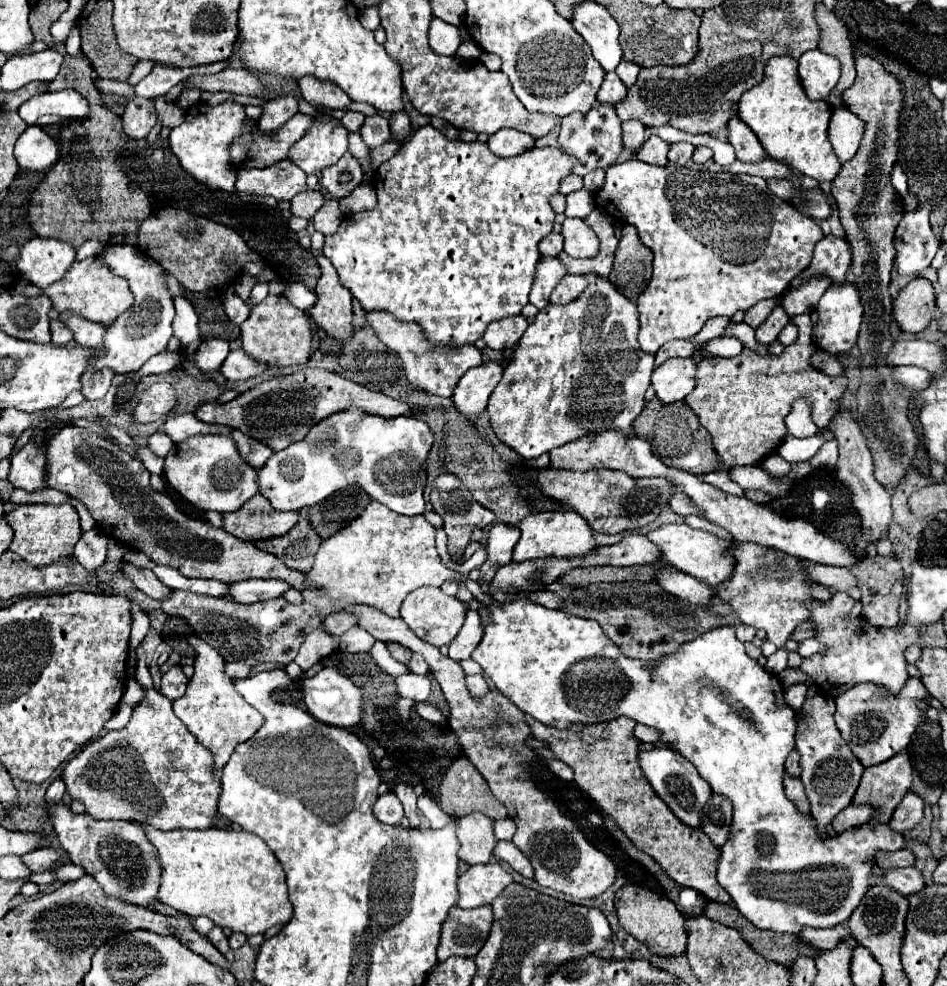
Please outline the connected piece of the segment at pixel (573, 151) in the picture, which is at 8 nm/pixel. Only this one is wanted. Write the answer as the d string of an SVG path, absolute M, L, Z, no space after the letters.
M599 104L593 106L589 112L581 114L581 112L573 112L571 116L565 116L561 120L561 134L559 134L559 148L577 158L575 166L573 166L573 174L577 176L585 176L597 168L609 168L621 154L623 150L623 140L621 140L621 120L615 114L613 106L607 104Z

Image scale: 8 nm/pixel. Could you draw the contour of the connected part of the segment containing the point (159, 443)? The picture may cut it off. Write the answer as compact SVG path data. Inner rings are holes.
M155 432L153 436L149 436L149 442L147 442L147 446L157 454L157 456L167 456L167 452L171 450L171 446L173 446L173 442L171 442L171 438L165 434L165 432Z

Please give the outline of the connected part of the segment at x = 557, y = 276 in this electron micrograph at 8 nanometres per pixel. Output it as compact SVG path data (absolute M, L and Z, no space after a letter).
M541 258L537 264L535 282L529 294L529 302L535 304L539 310L549 304L549 296L559 280L567 274L567 268L561 264L559 258Z

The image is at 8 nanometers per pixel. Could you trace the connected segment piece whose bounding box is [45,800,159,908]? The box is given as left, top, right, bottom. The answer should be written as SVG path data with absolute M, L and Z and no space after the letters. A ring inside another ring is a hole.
M63 800L57 804L45 802L45 806L45 820L55 830L71 862L91 874L107 894L119 896L129 904L139 904L145 908L151 908L151 902L157 902L159 858L155 856L155 846L147 840L145 832L135 822L95 820L89 814L73 814Z

